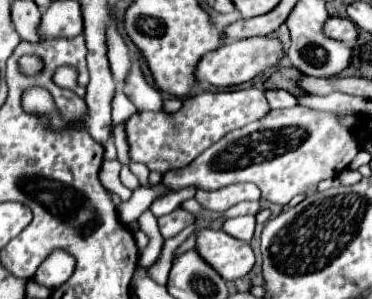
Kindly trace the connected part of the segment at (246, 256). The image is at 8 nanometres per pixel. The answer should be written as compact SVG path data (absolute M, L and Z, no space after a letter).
M199 230L195 234L195 250L227 282L245 276L255 264L251 246L221 230Z

